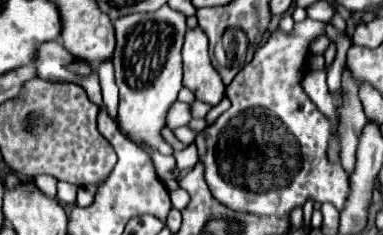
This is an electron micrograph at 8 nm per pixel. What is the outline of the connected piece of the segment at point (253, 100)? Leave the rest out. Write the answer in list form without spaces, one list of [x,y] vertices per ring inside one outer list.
[[[306,18],[302,22],[296,22],[292,32],[284,32],[280,28],[276,28],[270,38],[266,40],[264,46],[260,46],[252,58],[250,64],[246,64],[242,68],[240,74],[236,74],[234,82],[226,86],[226,96],[230,100],[230,108],[212,124],[212,126],[206,126],[202,132],[196,134],[196,146],[198,146],[198,158],[202,160],[204,164],[204,180],[212,192],[212,196],[224,204],[226,208],[234,210],[234,212],[248,212],[248,214],[254,214],[254,216],[276,216],[276,218],[284,218],[288,216],[296,206],[302,206],[306,200],[314,200],[314,202],[334,202],[334,206],[340,210],[344,208],[344,200],[348,196],[348,174],[344,172],[344,168],[340,164],[334,164],[328,160],[328,142],[330,142],[330,120],[316,108],[316,104],[308,98],[308,94],[304,92],[302,88],[302,80],[308,72],[308,58],[310,58],[310,44],[318,38],[318,36],[324,36],[326,32],[326,24],[324,22],[316,22],[312,18]]]

